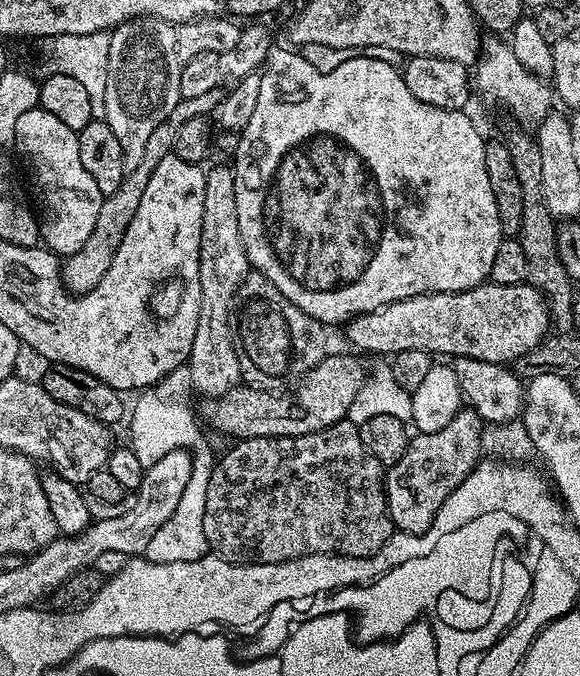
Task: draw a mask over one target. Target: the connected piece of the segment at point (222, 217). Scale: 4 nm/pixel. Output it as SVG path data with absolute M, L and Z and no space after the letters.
M216 164L205 171L206 194L202 194L202 242L198 278L200 309L198 330L194 330L194 346L190 346L187 366L191 381L201 397L221 396L241 383L240 363L234 350L234 338L228 319L236 291L250 271L246 246L242 246L242 230L238 230L238 198L236 173L231 167Z

